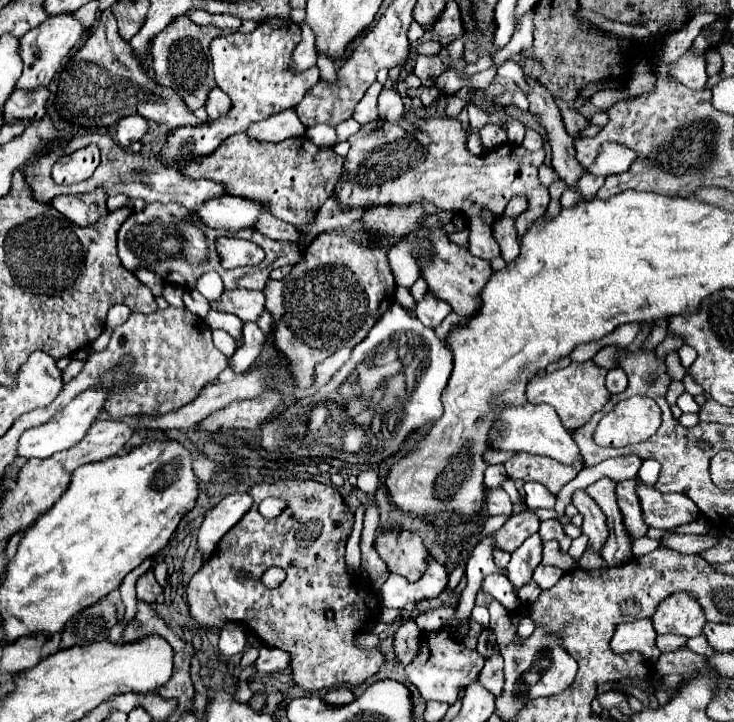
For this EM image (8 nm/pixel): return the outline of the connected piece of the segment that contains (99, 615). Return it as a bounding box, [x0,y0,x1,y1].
[60,602,116,648]

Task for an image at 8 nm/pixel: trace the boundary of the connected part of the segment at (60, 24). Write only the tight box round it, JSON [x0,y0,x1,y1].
[18,14,86,88]

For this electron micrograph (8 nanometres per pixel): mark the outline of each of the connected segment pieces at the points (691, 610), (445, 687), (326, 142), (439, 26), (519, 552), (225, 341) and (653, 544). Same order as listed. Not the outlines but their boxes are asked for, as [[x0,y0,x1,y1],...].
[[652,590,706,638],[406,628,484,704],[306,126,336,146],[430,2,462,38],[508,534,542,592],[212,330,236,356],[632,536,660,556]]

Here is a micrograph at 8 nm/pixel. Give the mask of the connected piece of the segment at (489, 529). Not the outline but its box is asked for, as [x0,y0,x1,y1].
[477,515,508,544]

